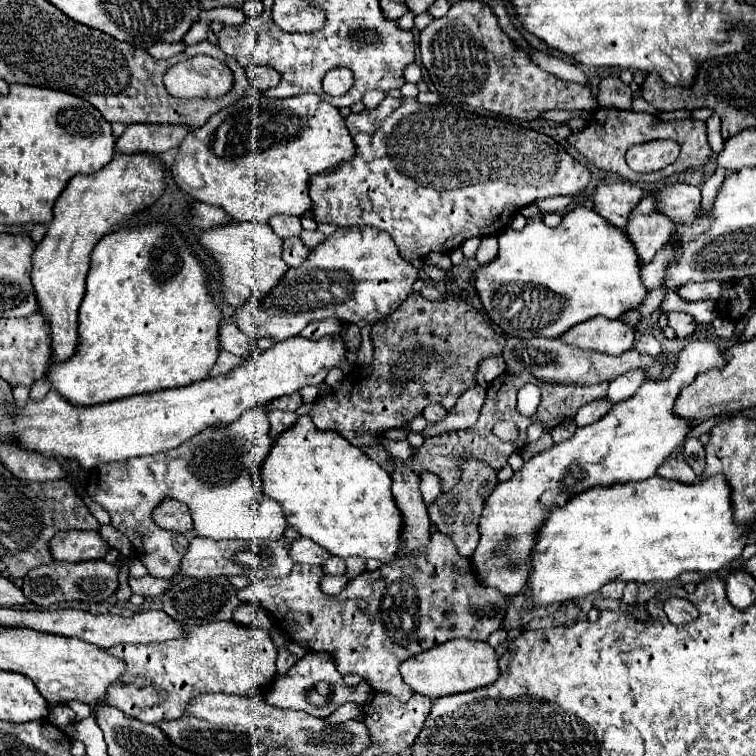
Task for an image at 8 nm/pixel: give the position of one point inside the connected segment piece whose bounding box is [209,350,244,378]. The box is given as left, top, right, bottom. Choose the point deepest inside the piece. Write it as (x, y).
(226, 361)

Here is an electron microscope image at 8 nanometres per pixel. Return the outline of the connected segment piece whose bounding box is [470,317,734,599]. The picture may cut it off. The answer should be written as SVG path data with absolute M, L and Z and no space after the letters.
M716 317L712 325L718 341L690 341L680 351L678 365L668 379L660 383L644 381L630 399L616 403L600 421L578 427L570 439L534 455L512 479L496 485L484 501L478 523L480 543L470 559L476 579L484 587L498 589L506 599L518 595L532 573L532 549L552 509L564 507L574 495L596 485L610 487L614 483L648 479L656 475L656 469L676 447L684 445L690 427L674 415L678 391L692 383L698 373L724 367L724 349L720 343L730 343L734 335L734 321L726 317Z

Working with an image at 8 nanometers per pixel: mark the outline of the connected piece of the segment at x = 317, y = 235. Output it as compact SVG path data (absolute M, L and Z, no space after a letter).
M304 231L304 233L300 235L300 239L302 239L302 243L306 243L306 247L310 249L310 247L316 247L318 243L322 243L322 241L324 241L324 235L322 235L320 231Z

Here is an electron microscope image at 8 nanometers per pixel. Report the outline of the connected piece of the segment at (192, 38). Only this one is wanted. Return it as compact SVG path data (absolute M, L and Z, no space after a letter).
M204 21L202 23L194 23L192 29L184 36L184 43L186 45L192 45L192 43L202 41L206 37L206 31L208 31L208 23L204 23Z

